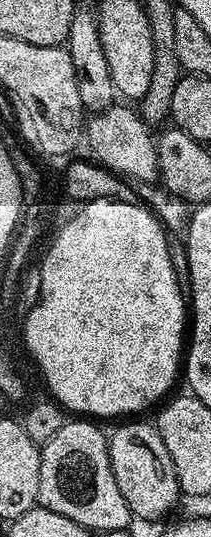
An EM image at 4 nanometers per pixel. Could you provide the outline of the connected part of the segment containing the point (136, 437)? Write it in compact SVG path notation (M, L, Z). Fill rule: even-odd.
M125 421L122 427L117 427L108 436L109 460L111 461L111 473L115 473L115 485L119 485L119 493L123 501L127 501L130 516L141 519L161 519L173 506L177 499L182 498L181 486L175 473L175 465L171 461L171 453L167 453L167 445L163 445L163 437L159 437L156 426L149 423L133 423L137 421Z

